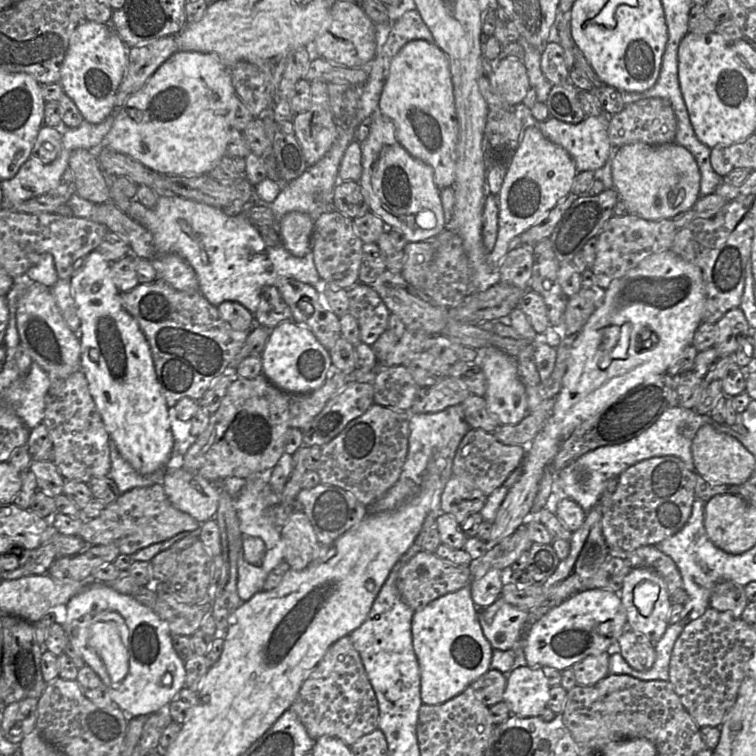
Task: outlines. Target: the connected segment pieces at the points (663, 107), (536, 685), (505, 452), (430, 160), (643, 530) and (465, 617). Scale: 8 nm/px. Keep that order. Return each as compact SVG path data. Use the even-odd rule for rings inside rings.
M646 98L634 103L626 105L619 113L616 113L609 118L608 137L611 145L619 148L623 145L633 143L645 143L649 145L663 145L675 142L677 131L677 118L672 108L670 101L663 98Z
M517 649L517 664L506 675L503 701L511 713L520 717L541 716L550 697L550 685L542 667L529 667L522 649Z
M471 428L456 450L452 462L452 474L467 485L479 489L488 497L521 465L525 451L525 446L505 445L494 434Z
M414 39L400 49L391 62L378 110L394 123L400 144L413 157L433 168L437 188L453 186L459 123L449 61L436 43Z
M661 456L661 457L649 458L640 461L632 465L628 469L626 469L618 477L615 491L613 493L605 493L604 491L604 493L600 498L600 504L602 505L601 529L605 542L609 548L609 551L632 551L641 546L656 545L659 542L663 541L664 539L679 532L686 524L691 515L692 505L695 500L694 488L695 488L694 472L690 471L686 467L685 463L680 458L675 456Z
M467 584L414 612L411 636L419 665L422 704L436 705L448 701L491 669L493 647L483 634L478 611L470 584Z

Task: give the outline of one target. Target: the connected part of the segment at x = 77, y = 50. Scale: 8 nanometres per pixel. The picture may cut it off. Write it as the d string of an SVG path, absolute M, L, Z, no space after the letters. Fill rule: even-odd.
M85 20L73 32L61 66L60 84L85 121L99 124L111 113L127 66L128 49L107 23Z

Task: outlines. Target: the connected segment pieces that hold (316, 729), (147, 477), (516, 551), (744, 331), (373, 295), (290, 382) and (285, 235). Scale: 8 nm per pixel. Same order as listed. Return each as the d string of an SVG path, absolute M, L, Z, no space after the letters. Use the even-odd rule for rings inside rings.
M349 636L334 642L324 657L302 684L292 709L304 725L308 735L316 740L321 736L332 736L353 745L360 737L378 728L378 702L369 682L359 653L354 648Z
M110 437L109 438L109 450L110 450L110 459L111 459L111 468L110 468L110 471L109 471L109 474L108 476L110 478L112 478L115 483L117 484L118 486L118 489L120 491L121 494L133 489L133 488L137 488L137 487L146 487L146 486L151 486L151 485L154 485L154 484L162 484L163 483L163 477L164 477L164 474L166 472L166 467L167 467L167 464L169 462L169 460L167 461L166 465L157 470L156 472L154 473L151 473L151 474L140 474L139 472L137 472L122 456L121 454L119 453L118 449L117 449L117 446L114 442L114 440Z
M522 524L511 536L489 548L483 556L471 561L471 581L480 579L490 569L509 569L519 555L528 551L532 544L527 529Z
M734 308L715 323L716 338L713 347L718 357L731 356L735 353L742 339L751 334L751 329L740 308Z
M358 282L347 290L349 313L357 320L360 340L372 345L388 329L391 314L379 294L368 284Z
M285 320L270 330L261 354L263 375L278 388L289 393L307 393L321 387L333 372L327 350L306 327Z
M287 213L280 221L280 237L284 248L296 257L304 257L311 251L314 223L307 213Z

